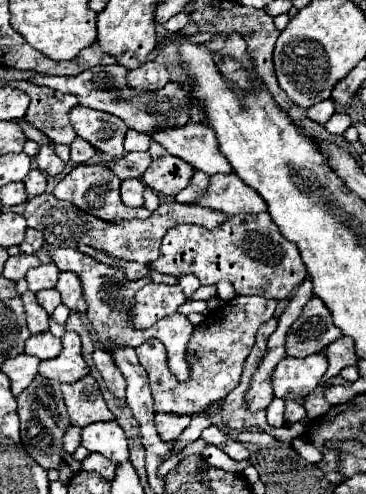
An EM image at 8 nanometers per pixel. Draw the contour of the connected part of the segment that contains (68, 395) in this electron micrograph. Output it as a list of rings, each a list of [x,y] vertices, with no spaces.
[[[83,376],[75,384],[61,384],[61,390],[63,390],[63,400],[67,406],[69,422],[73,426],[83,428],[93,422],[115,420],[93,376]]]

